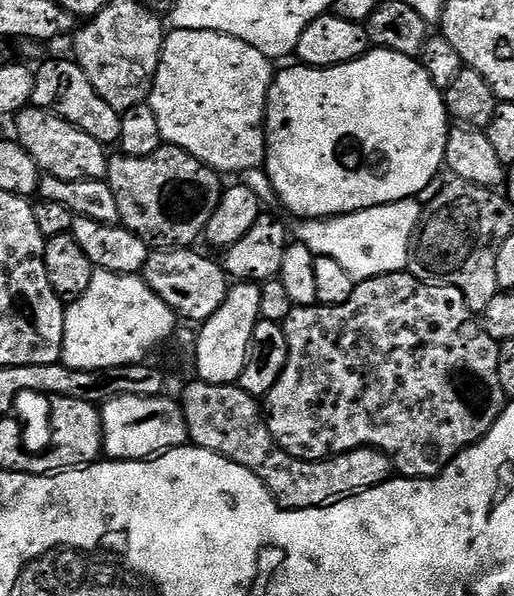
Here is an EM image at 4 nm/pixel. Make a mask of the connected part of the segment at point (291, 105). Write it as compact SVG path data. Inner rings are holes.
M369 50L368 54L337 67L306 67L295 65L285 71L277 70L269 89L266 114L267 160L266 170L272 187L276 190L279 206L284 206L290 214L301 219L333 219L335 215L349 215L362 209L370 209L387 203L397 203L403 199L416 199L431 185L445 166L444 154L450 130L448 110L444 104L443 94L436 88L434 81L426 73L424 64L413 56L382 51Z

